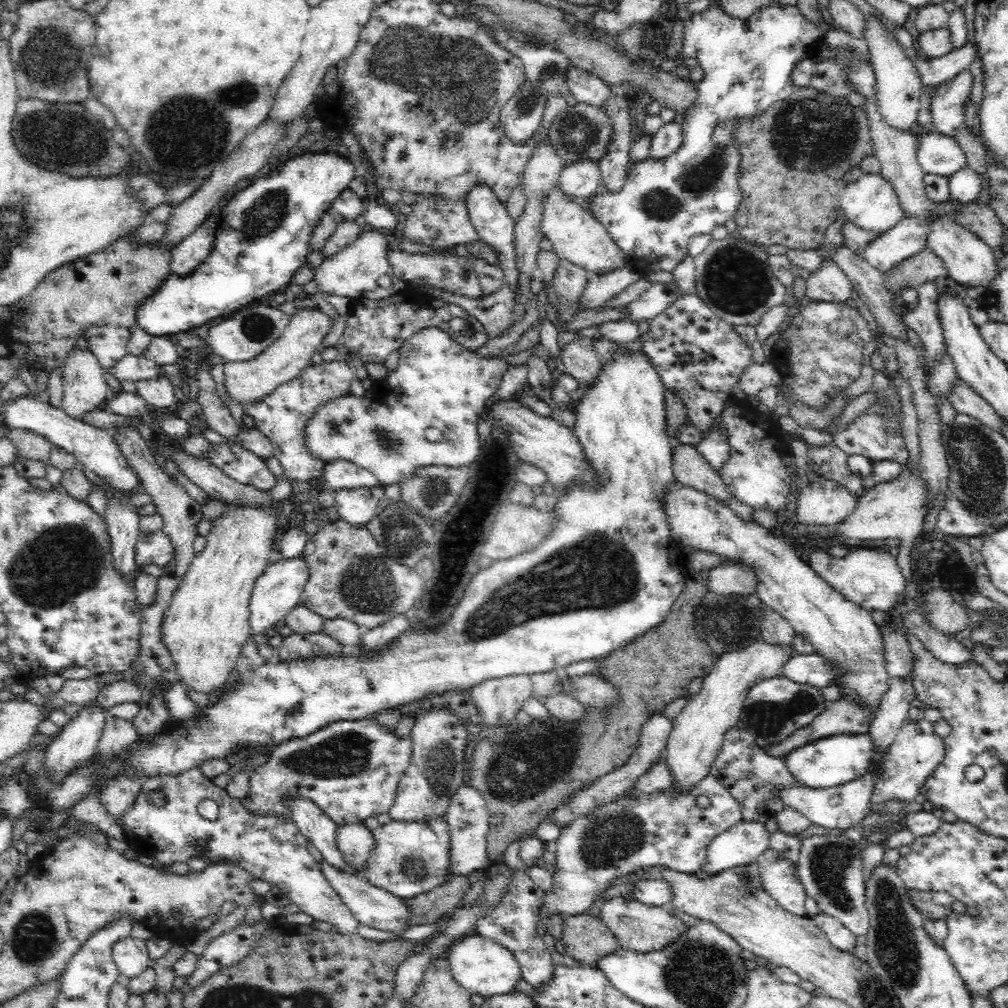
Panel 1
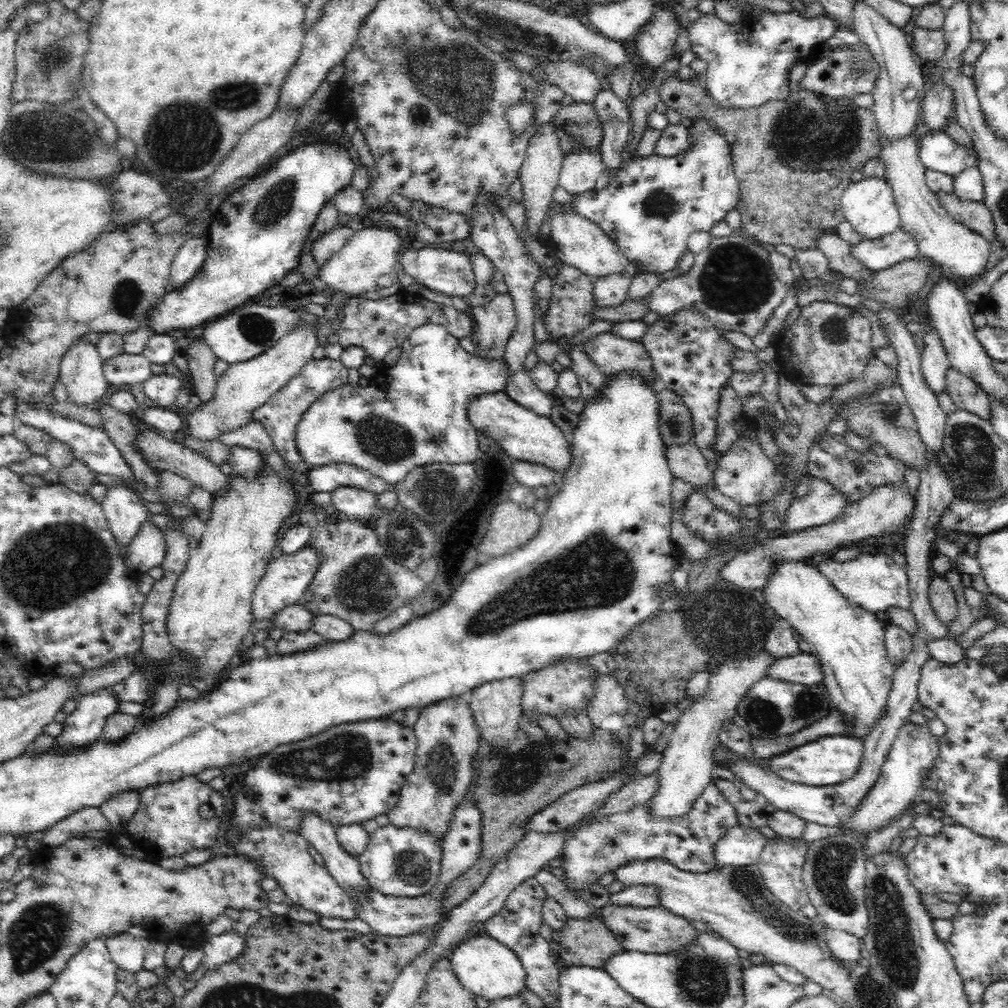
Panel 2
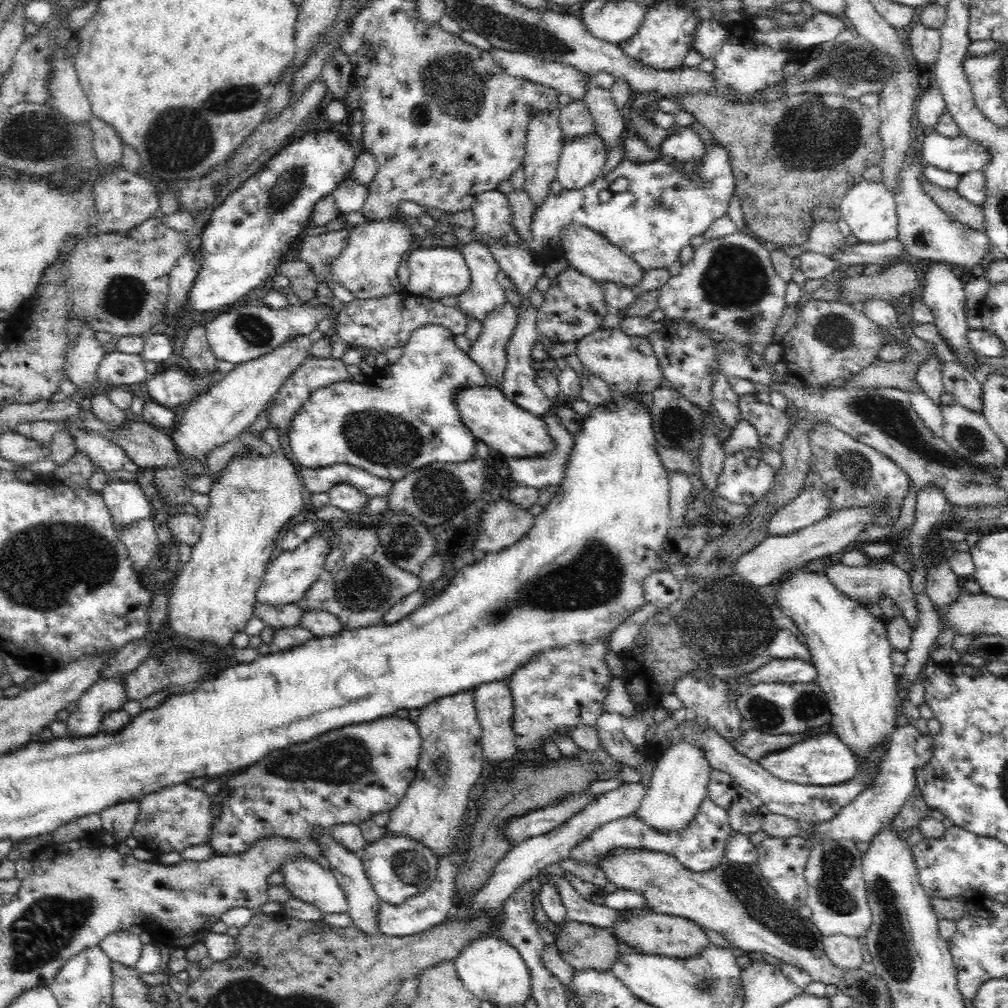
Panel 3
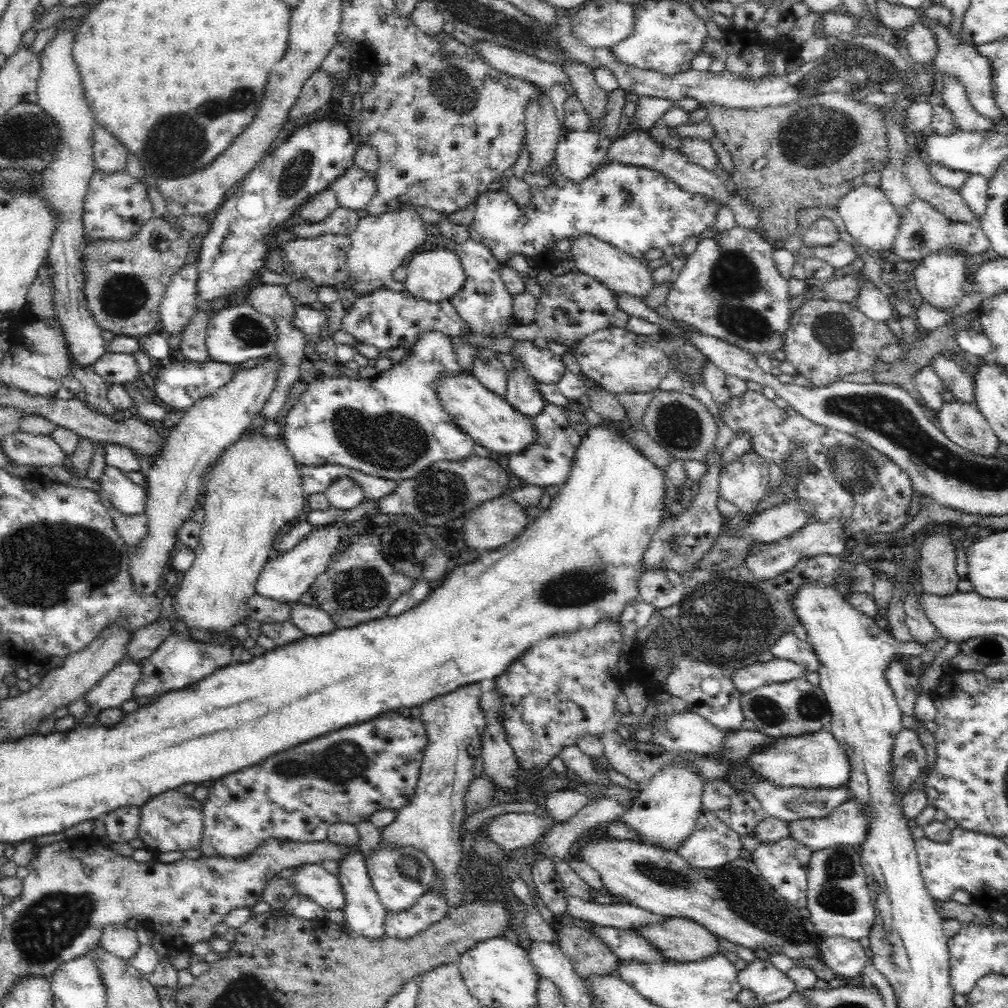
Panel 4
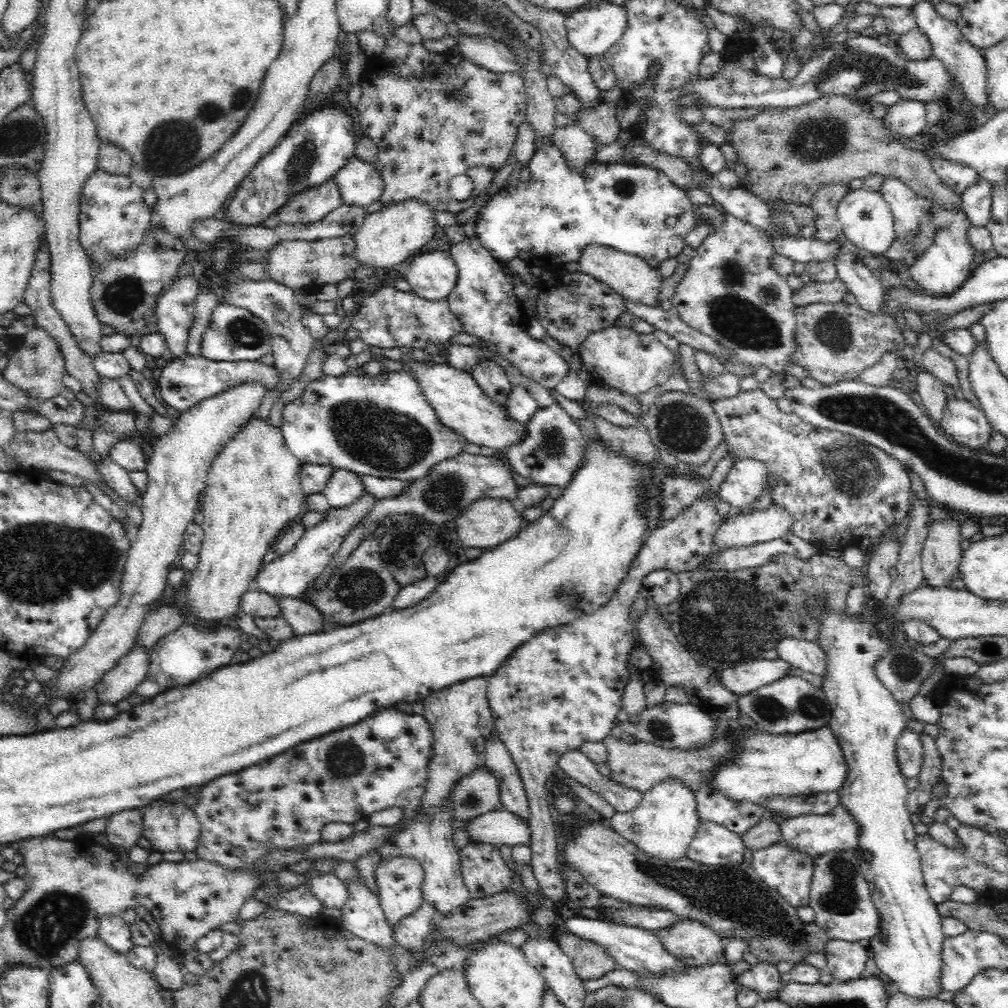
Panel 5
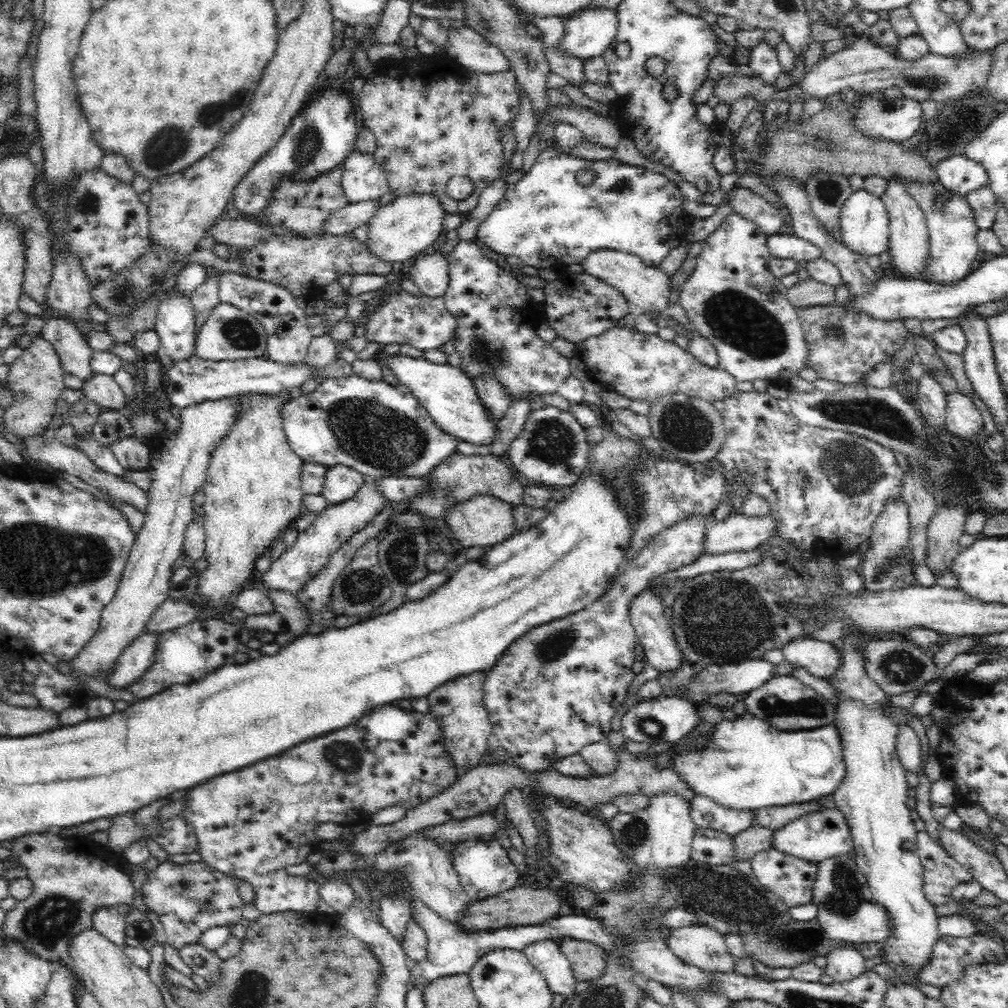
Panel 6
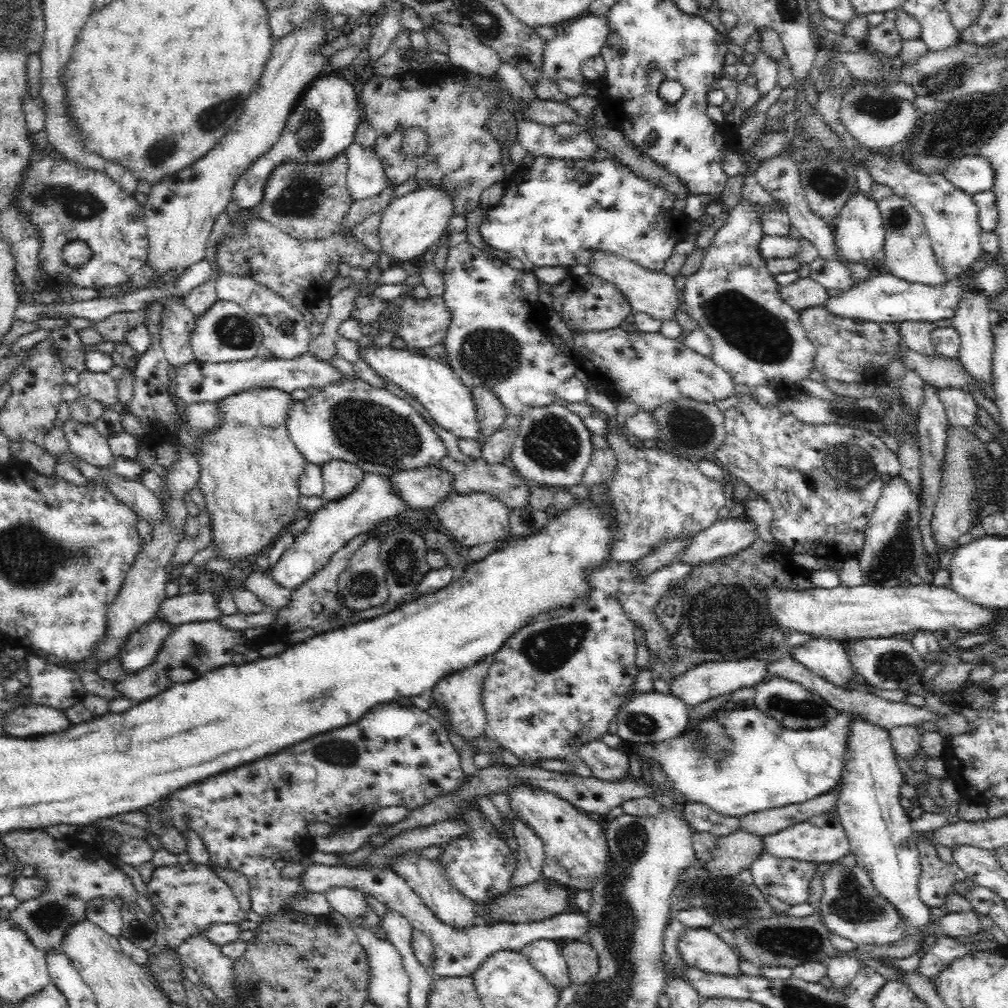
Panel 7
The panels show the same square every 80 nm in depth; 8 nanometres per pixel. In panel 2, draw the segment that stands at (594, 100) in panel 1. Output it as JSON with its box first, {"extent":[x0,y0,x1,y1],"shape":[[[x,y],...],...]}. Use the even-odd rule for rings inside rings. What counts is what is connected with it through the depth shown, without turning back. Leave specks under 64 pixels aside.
{"extent":[544,59,603,105],"shape":[[[572,59],[551,63],[544,71],[548,82],[560,87],[564,94],[570,94],[576,103],[592,105],[594,98],[603,90],[599,75]]]}

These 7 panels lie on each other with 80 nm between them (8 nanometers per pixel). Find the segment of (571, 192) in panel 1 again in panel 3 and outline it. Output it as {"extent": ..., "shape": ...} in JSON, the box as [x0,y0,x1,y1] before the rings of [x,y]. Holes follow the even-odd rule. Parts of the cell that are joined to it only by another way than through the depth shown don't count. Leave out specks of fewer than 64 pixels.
{"extent":[556,135,607,190],"shape":[[[595,135],[562,146],[556,178],[563,190],[582,190],[601,175],[607,152]]]}

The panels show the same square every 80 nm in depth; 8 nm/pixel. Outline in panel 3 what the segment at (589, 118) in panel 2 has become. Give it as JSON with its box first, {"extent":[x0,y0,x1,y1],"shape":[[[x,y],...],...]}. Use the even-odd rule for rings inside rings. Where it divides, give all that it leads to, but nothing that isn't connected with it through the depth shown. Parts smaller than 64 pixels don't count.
{"extent":[559,100,597,145],"shape":[[[572,100],[559,113],[559,125],[563,145],[575,139],[586,139],[597,135],[590,107],[583,100]]]}

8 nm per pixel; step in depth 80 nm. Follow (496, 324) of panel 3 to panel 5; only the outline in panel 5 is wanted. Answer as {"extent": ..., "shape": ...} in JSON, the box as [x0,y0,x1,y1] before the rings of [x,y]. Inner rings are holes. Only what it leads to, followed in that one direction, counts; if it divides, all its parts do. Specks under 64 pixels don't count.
{"extent":[470,360,512,406],"shape":[[[480,360],[470,376],[489,398],[499,402],[501,406],[506,406],[512,386],[505,371],[496,361]]]}

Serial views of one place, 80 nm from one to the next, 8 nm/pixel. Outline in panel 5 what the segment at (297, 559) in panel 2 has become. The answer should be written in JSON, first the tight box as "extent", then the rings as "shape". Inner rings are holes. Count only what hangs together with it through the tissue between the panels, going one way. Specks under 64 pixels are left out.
{"extent":[253,492,376,599],"shape":[[[364,492],[352,506],[330,508],[326,512],[326,518],[322,522],[318,522],[316,526],[307,528],[290,552],[276,557],[272,562],[261,567],[258,576],[255,578],[253,588],[277,599],[303,598],[308,588],[312,588],[316,578],[328,568],[328,564],[338,552],[348,531],[363,516],[366,516],[366,513],[375,505],[376,500],[376,498],[372,498],[367,492]]]}

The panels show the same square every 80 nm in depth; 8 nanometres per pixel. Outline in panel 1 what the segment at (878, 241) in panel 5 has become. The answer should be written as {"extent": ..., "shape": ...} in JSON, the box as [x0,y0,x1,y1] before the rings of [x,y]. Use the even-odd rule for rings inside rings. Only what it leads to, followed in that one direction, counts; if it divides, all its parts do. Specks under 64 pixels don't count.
{"extent":[840,172,904,232],"shape":[[[874,172],[863,173],[856,182],[847,182],[841,194],[840,205],[842,205],[842,212],[848,217],[848,222],[876,232],[886,232],[904,215],[892,183],[881,174]]]}

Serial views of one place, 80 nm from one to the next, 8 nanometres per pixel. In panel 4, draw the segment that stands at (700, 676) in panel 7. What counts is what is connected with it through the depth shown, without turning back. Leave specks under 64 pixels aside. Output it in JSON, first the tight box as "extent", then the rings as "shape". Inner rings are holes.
{"extent":[730,657,808,693],"shape":[[[774,657],[766,662],[752,664],[748,668],[740,668],[730,678],[734,681],[734,686],[741,693],[745,693],[765,684],[806,679],[806,676],[808,676],[808,669],[804,665]]]}

